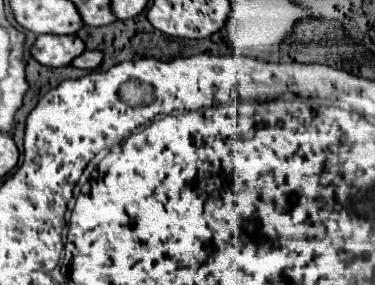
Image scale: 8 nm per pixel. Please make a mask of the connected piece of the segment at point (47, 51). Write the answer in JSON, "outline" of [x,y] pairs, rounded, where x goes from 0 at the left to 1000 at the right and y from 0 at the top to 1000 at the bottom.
{"outline":[[[112,119],[101,126],[85,189],[117,232],[181,232],[203,196],[229,175],[229,154],[203,126],[155,126],[155,119]]]}

